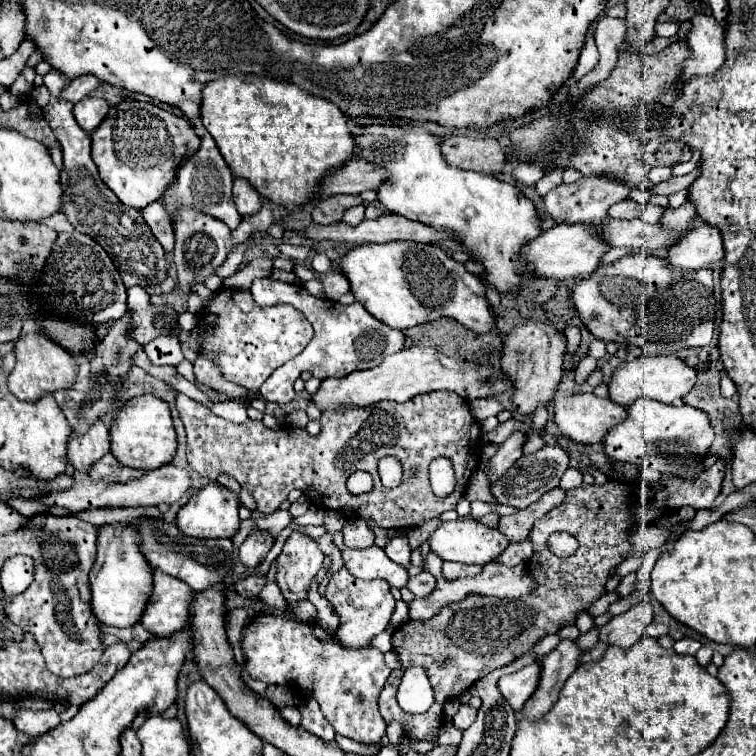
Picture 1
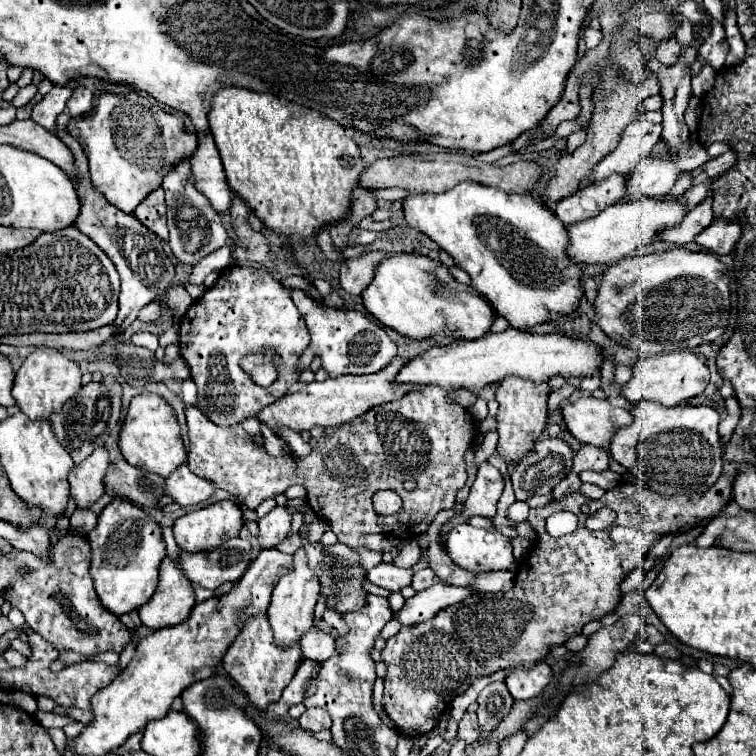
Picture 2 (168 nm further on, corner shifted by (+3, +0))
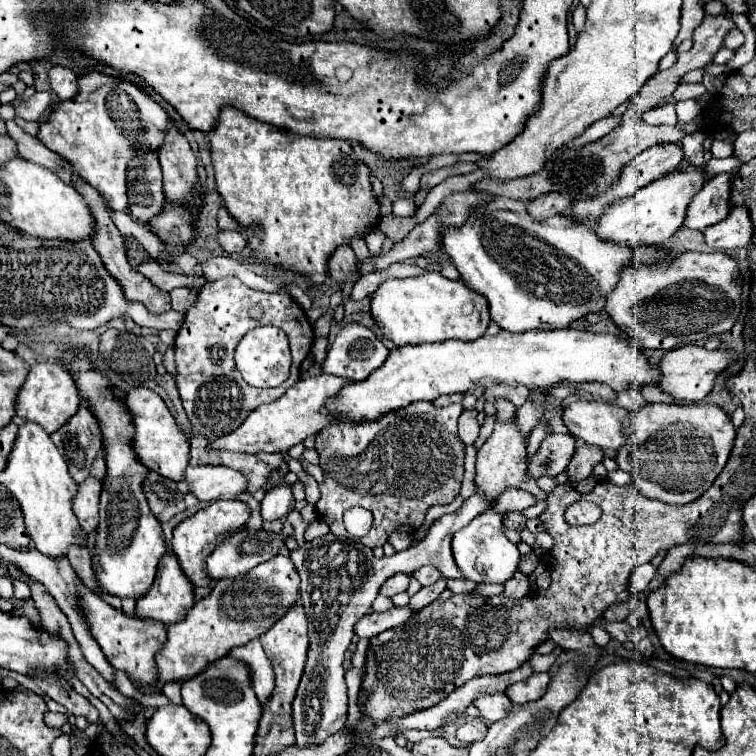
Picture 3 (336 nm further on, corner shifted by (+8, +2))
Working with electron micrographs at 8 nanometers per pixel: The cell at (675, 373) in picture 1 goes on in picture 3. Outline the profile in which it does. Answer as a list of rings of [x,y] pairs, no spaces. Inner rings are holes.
[[[687,344],[675,350],[669,350],[661,362],[659,362],[659,372],[661,372],[661,380],[657,386],[661,386],[667,394],[671,394],[677,400],[685,400],[685,402],[701,402],[715,386],[715,378],[719,372],[723,372],[727,366],[737,362],[737,352],[733,348],[715,348],[715,350],[707,350],[705,346],[699,344]]]

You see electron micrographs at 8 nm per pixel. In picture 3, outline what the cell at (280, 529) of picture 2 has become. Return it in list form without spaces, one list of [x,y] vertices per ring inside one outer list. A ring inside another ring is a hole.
[[[279,484],[265,494],[261,502],[261,516],[263,520],[277,520],[277,518],[287,516],[291,508],[295,508],[291,484]]]

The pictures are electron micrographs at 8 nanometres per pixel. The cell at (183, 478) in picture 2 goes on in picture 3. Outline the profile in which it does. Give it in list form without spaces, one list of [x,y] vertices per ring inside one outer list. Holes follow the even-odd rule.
[[[195,466],[187,468],[185,480],[191,484],[191,492],[201,502],[211,500],[227,500],[237,498],[239,494],[247,492],[247,478],[239,470],[227,468],[227,466]]]

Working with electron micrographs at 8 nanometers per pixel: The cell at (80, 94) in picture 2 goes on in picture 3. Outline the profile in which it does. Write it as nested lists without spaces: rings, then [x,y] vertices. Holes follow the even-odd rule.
[[[57,64],[49,70],[49,84],[51,90],[61,98],[61,100],[69,100],[77,94],[77,76],[73,70]]]

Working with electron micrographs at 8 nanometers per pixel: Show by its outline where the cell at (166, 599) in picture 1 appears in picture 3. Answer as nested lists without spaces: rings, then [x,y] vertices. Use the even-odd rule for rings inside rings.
[[[167,552],[159,562],[153,586],[137,600],[135,616],[173,624],[185,618],[193,604],[193,584],[183,574],[177,556]]]

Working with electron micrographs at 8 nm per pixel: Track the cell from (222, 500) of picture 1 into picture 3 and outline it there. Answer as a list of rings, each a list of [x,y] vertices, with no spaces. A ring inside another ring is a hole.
[[[215,500],[207,508],[199,510],[195,516],[183,520],[173,532],[173,552],[179,558],[179,564],[185,576],[193,582],[193,586],[211,586],[211,578],[205,574],[205,558],[215,550],[219,542],[229,538],[241,530],[251,516],[251,508],[241,500]]]

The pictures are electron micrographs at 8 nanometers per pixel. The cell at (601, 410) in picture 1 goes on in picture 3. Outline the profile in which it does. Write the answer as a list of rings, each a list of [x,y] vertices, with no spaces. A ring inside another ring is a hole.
[[[577,400],[563,412],[563,422],[575,438],[581,438],[587,444],[595,444],[603,450],[619,450],[627,438],[623,434],[629,424],[629,410],[607,404],[607,402],[589,402]]]

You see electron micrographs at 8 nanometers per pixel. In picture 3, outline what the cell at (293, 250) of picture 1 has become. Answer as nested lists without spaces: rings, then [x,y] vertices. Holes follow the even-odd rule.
[[[223,230],[219,232],[219,246],[229,252],[229,254],[237,254],[245,248],[245,238],[239,232],[231,232],[231,230]]]

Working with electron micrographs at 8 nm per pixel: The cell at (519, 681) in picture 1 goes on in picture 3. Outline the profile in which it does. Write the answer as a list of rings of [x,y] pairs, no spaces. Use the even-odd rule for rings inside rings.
[[[547,672],[531,674],[527,680],[509,686],[509,690],[505,694],[513,700],[513,704],[525,704],[525,702],[541,698],[549,686],[549,680],[551,680],[551,676]]]

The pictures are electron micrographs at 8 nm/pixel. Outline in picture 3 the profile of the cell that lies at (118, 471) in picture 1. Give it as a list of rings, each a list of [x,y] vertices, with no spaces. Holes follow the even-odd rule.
[[[149,472],[145,484],[143,484],[145,496],[149,500],[151,512],[159,522],[169,522],[173,516],[187,510],[183,502],[183,494],[177,490],[177,482],[163,478],[155,472]]]

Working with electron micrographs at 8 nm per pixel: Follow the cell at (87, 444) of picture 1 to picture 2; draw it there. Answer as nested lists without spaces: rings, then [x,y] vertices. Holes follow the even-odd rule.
[[[106,446],[96,448],[82,464],[74,464],[70,470],[70,496],[76,500],[78,508],[88,508],[104,494],[102,478],[110,464]]]

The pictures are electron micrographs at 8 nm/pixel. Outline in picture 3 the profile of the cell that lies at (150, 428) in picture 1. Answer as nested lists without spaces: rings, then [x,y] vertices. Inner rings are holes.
[[[133,388],[125,396],[125,404],[133,416],[133,424],[137,430],[135,440],[133,440],[133,448],[137,450],[141,464],[147,466],[149,470],[155,470],[157,474],[161,474],[165,478],[171,478],[177,482],[183,480],[185,468],[189,464],[189,440],[177,428],[177,424],[171,416],[169,408],[165,406],[163,398],[149,388]]]

